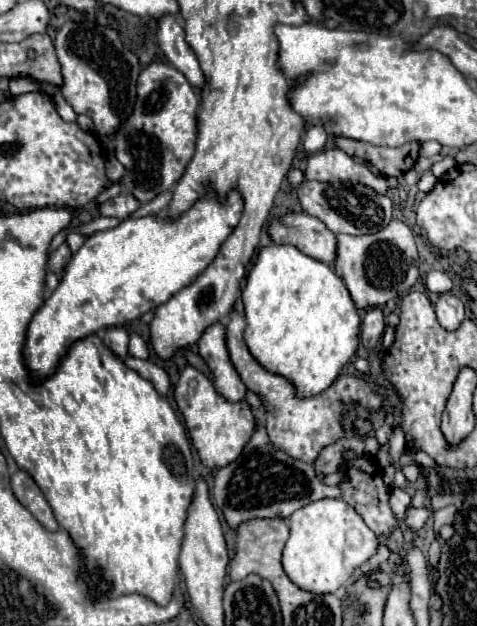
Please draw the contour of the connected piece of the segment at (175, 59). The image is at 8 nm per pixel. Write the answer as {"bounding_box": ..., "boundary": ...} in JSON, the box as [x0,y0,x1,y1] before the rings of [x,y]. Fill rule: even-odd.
{"bounding_box":[158,16,206,90],"boundary":[[[164,16],[158,22],[158,42],[166,58],[174,68],[178,68],[188,82],[196,88],[202,90],[206,84],[206,76],[198,64],[198,58],[194,50],[188,46],[184,28],[174,20],[174,16]]]}

